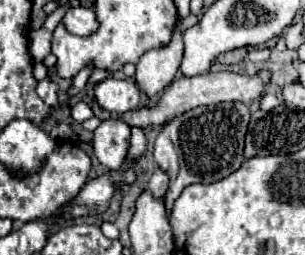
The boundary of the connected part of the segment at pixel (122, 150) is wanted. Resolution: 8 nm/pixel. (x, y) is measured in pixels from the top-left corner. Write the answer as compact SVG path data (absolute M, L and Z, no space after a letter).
M106 120L94 130L92 146L104 168L114 170L116 166L124 166L130 148L130 128L124 126L124 122Z

